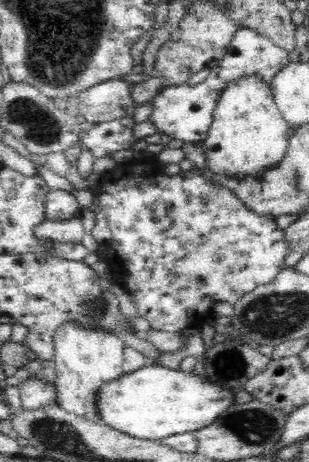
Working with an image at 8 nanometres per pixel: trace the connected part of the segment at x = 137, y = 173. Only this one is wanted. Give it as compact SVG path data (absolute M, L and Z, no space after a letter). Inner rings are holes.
M132 164L128 168L120 166L114 172L105 175L102 178L100 190L98 190L98 201L106 217L109 229L111 230L111 239L108 242L108 254L106 254L106 263L115 276L115 279L123 284L130 292L134 301L137 314L149 320L152 330L162 330L162 332L181 332L184 328L196 328L207 322L213 316L213 303L228 302L236 304L237 300L242 298L243 294L248 294L257 286L265 285L274 280L274 276L281 272L282 262L288 255L288 243L284 239L284 229L276 225L277 220L266 216L260 216L248 209L232 190L227 190L219 184L215 184L213 178L208 175L202 175L196 171L180 171L176 176L167 176L166 174L156 174L152 178L144 176L144 164Z

